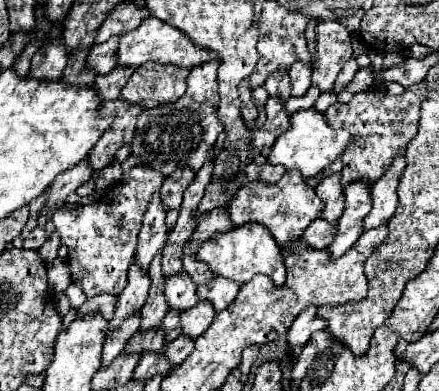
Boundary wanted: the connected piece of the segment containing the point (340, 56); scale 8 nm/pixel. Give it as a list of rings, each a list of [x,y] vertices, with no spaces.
[[[337,21],[317,23],[317,51],[311,69],[311,83],[319,91],[333,91],[333,83],[343,65],[353,57],[349,29]]]

